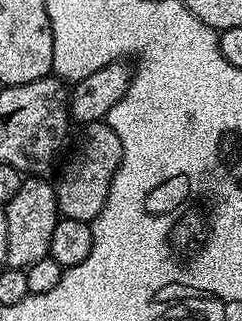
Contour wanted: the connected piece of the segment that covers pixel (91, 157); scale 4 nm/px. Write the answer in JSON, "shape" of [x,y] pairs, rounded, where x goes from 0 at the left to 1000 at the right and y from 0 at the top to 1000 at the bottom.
{"shape":[[[434,377],[360,383],[256,542],[227,564],[240,657],[264,679],[376,695],[421,660],[459,589],[463,555],[508,492],[508,445]]]}

